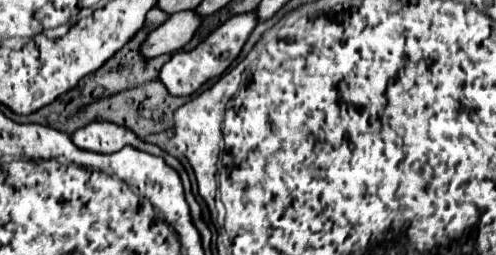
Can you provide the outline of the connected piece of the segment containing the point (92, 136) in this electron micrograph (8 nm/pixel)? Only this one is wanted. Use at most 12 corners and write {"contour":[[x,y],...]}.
{"contour":[[91,122],[71,138],[79,148],[111,154],[123,146],[161,156],[187,178],[177,158],[113,122]]}

